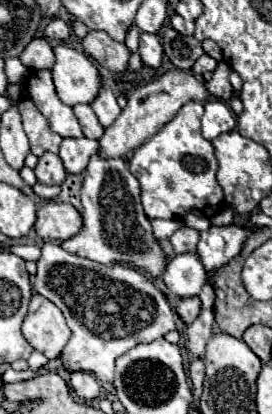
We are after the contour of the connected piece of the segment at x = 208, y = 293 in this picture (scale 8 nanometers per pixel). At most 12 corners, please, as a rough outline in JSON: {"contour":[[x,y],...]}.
{"contour":[[206,283],[199,294],[201,309],[213,308],[215,294]]}

